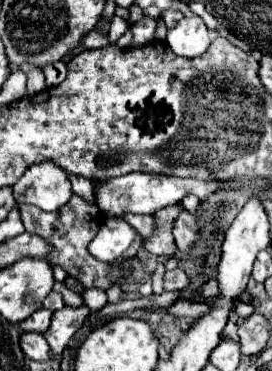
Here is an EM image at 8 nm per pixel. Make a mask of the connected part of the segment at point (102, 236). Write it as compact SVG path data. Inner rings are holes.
M104 219L98 235L92 239L88 251L106 263L122 257L136 241L138 231L124 219Z

